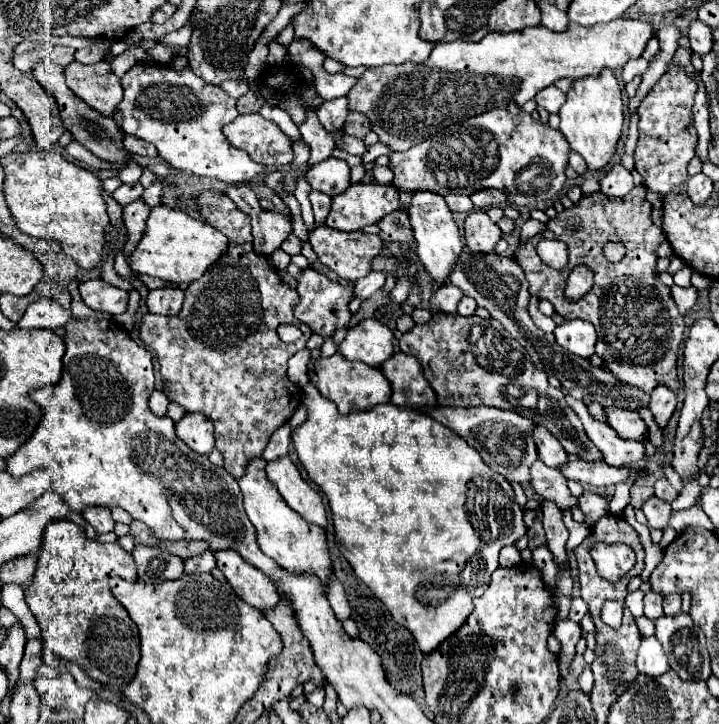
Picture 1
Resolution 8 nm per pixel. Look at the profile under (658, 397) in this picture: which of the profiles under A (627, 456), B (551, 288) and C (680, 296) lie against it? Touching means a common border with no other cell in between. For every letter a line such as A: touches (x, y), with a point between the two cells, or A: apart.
A: apart
B: touches (663, 385)
C: apart

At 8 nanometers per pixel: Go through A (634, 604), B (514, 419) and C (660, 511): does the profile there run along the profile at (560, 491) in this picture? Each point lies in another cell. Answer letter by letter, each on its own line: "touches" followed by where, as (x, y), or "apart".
A: apart
B: touches (530, 469)
C: apart

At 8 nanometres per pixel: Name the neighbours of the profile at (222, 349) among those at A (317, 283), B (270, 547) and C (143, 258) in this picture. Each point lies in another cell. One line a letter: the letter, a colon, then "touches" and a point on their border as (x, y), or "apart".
A: touches (295, 306)
B: touches (245, 465)
C: touches (222, 257)

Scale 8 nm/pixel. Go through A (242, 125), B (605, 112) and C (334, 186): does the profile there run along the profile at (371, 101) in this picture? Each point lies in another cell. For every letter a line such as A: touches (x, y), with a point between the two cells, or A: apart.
A: apart
B: touches (597, 76)
C: apart

